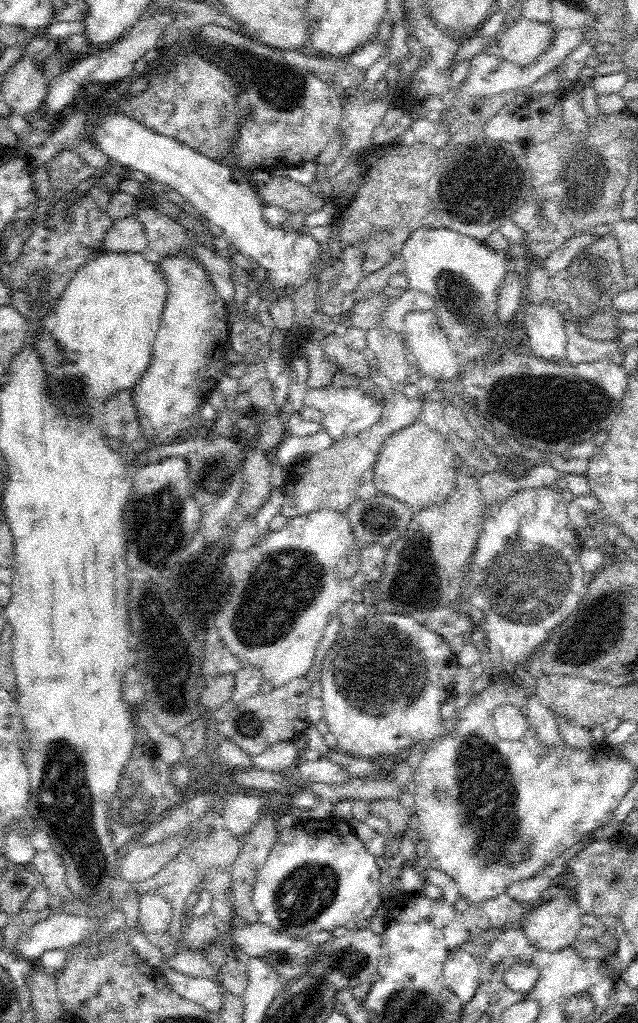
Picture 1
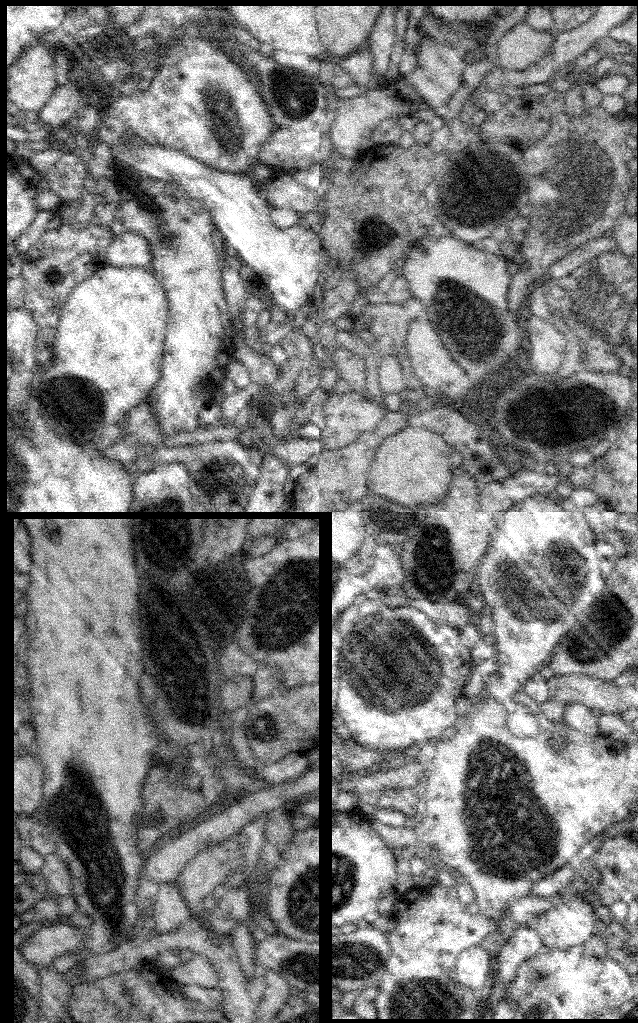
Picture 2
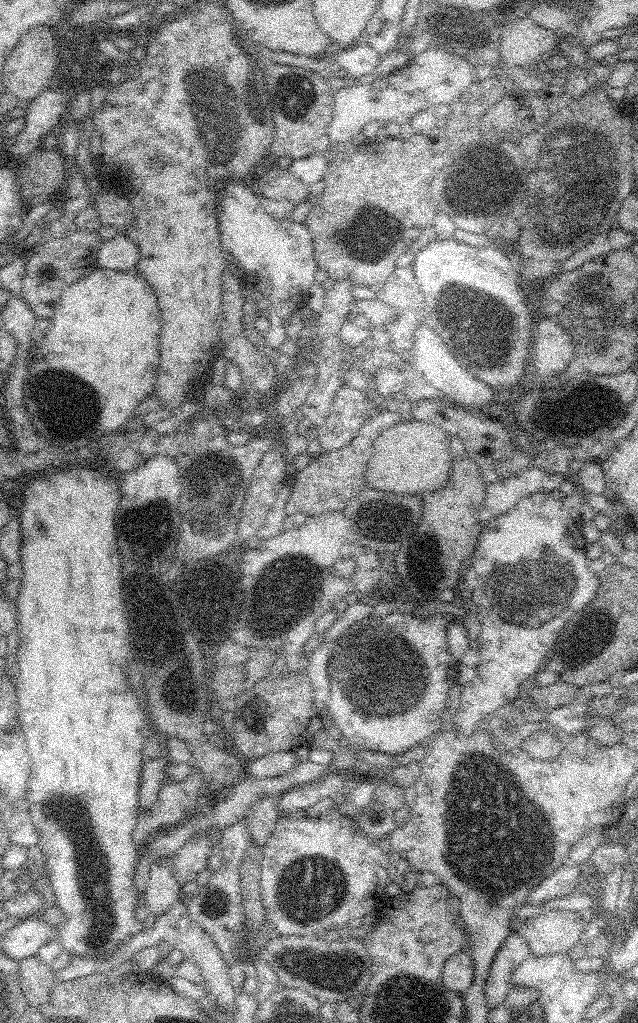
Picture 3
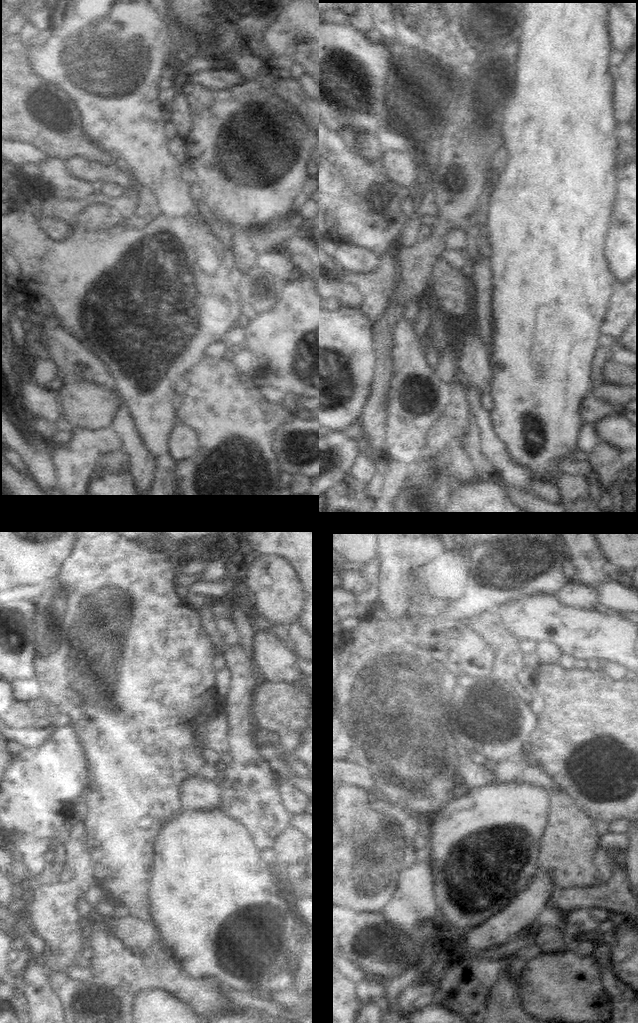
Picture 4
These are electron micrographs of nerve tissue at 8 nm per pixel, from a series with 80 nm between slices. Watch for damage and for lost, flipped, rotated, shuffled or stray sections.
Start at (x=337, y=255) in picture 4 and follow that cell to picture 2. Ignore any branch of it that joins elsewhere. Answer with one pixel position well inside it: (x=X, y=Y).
(x=294, y=765)

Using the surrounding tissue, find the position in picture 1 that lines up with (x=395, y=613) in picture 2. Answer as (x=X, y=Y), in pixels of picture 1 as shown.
(x=382, y=618)

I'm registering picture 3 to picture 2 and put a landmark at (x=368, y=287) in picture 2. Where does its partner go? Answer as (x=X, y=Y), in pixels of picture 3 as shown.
(x=370, y=282)

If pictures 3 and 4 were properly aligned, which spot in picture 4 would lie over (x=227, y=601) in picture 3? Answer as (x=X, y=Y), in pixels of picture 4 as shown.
(x=408, y=92)

